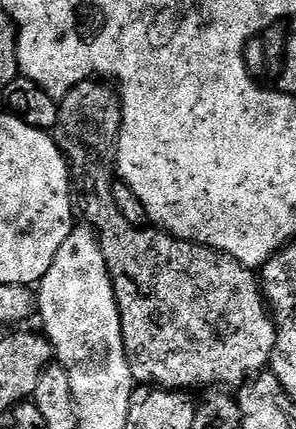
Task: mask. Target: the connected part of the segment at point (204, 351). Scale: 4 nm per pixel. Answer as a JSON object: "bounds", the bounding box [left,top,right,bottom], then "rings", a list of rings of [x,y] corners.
{"bounds":[52,78,274,390],"rings":[[[97,78],[80,82],[73,88],[58,105],[58,121],[52,129],[52,135],[58,148],[66,158],[66,165],[70,168],[70,194],[72,203],[77,215],[82,216],[87,225],[94,229],[94,234],[98,238],[98,245],[104,254],[104,262],[110,271],[110,280],[114,284],[116,302],[120,310],[120,322],[122,323],[122,341],[126,357],[130,363],[130,369],[135,381],[146,386],[157,386],[169,388],[171,390],[195,390],[194,388],[206,388],[209,384],[214,386],[226,386],[222,384],[241,385],[243,382],[255,377],[263,371],[270,363],[270,355],[274,349],[274,317],[266,303],[266,298],[262,294],[262,285],[255,269],[245,268],[236,258],[232,258],[223,252],[217,252],[215,248],[205,248],[202,244],[192,244],[189,240],[179,240],[177,236],[171,236],[165,230],[149,230],[142,232],[139,225],[128,222],[120,210],[116,210],[116,202],[112,198],[112,185],[116,180],[116,145],[118,142],[118,132],[121,130],[121,102],[117,91],[109,83]]]}

